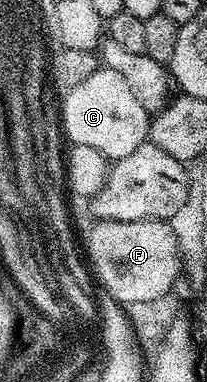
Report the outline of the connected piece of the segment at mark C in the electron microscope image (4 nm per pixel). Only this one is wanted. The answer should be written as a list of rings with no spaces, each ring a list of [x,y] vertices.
[[[99,68],[82,84],[67,91],[63,98],[62,130],[71,145],[86,144],[98,148],[105,158],[115,160],[130,156],[134,148],[149,141],[150,111],[138,104],[138,96],[134,96],[130,84],[126,84],[118,72]]]

